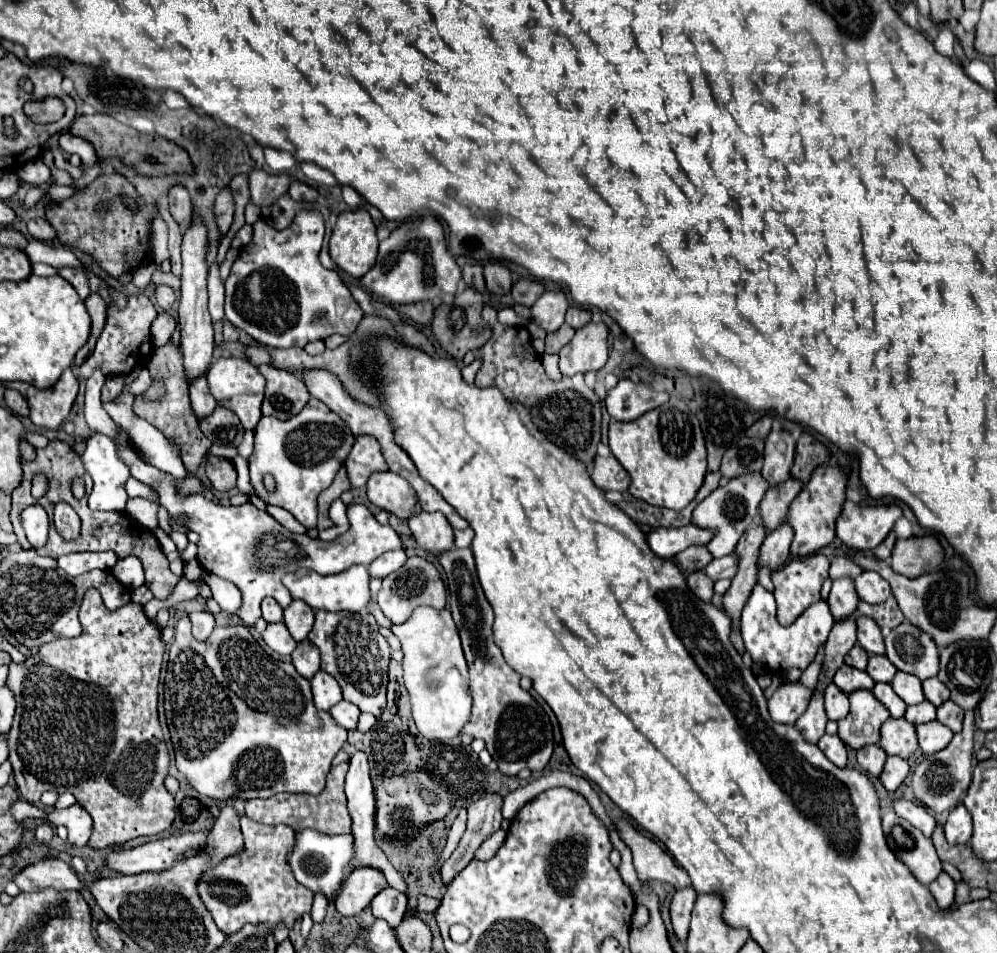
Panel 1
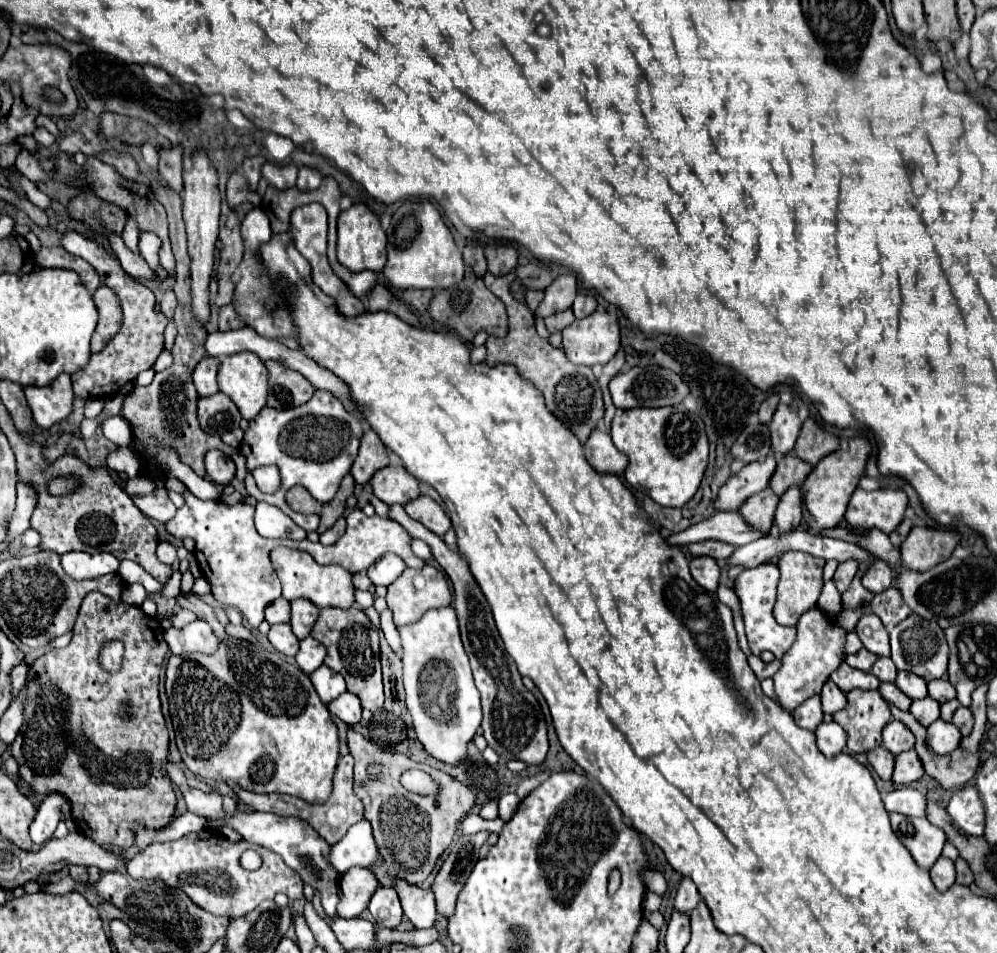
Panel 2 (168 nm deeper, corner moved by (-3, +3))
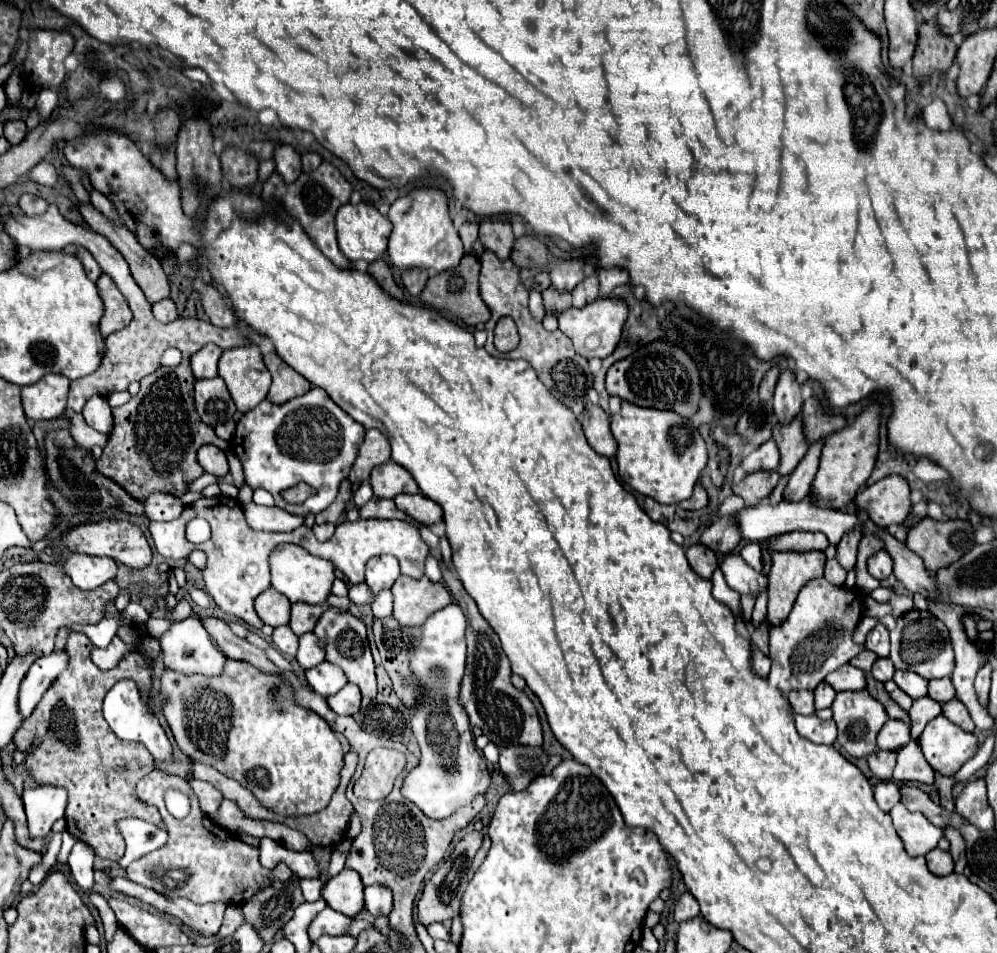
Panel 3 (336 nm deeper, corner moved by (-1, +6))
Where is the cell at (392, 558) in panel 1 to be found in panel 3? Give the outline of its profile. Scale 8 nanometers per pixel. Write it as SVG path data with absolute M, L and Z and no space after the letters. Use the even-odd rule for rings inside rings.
M378 556L366 564L366 582L374 594L378 594L384 588L392 588L398 576L400 568L394 556Z

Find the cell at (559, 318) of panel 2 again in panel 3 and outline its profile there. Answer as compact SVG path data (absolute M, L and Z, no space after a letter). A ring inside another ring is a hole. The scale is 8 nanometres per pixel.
M552 286L548 290L542 292L544 298L544 308L548 314L562 314L564 310L568 310L572 306L572 296L568 292L556 292Z

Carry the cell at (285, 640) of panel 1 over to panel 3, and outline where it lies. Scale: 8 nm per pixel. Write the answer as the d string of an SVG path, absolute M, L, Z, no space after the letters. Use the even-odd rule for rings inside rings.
M278 626L278 628L274 628L272 640L274 640L274 646L276 646L282 654L286 654L286 656L290 656L290 658L296 656L298 636L296 636L288 626Z

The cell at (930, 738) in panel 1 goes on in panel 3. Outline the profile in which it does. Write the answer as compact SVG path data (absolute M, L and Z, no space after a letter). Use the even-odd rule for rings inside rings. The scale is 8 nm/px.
M942 714L926 724L918 744L928 764L944 776L958 772L960 766L978 750L976 736L964 732Z

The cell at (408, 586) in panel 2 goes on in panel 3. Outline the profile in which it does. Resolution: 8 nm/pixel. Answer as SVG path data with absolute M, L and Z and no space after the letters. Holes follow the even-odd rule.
M398 576L392 586L392 596L394 618L400 626L420 626L432 612L442 610L452 602L446 586L432 582L426 576L418 580L410 576Z

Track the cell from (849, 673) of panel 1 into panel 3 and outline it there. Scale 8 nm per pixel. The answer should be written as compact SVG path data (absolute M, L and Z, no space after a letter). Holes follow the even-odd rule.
M844 664L836 672L830 672L826 676L826 682L836 692L844 692L844 690L864 690L866 688L866 676L864 676L864 672L860 672L860 668L852 668L850 664Z

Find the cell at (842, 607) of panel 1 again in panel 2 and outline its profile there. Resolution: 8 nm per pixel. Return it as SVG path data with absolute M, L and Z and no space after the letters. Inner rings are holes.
M848 559L846 563L838 565L838 569L834 573L834 583L836 583L840 593L844 593L848 589L848 585L852 583L856 571L858 571L858 563L854 563L854 559Z

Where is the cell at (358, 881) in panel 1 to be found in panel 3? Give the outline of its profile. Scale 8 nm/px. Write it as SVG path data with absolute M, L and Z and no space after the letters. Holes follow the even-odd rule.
M344 868L332 876L322 888L322 896L330 908L346 916L356 916L364 908L364 884L360 874L352 868Z

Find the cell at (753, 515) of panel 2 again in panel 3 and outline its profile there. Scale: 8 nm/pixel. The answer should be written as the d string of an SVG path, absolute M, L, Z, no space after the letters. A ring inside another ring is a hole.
M756 472L756 476L744 476L742 482L734 484L734 494L744 498L746 506L758 506L776 488L778 472Z

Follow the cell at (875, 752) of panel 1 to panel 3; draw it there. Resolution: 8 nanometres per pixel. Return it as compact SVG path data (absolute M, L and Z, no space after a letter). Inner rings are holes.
M876 750L868 756L868 764L870 770L876 778L880 780L890 780L892 778L892 770L896 764L896 752L886 752L886 750Z

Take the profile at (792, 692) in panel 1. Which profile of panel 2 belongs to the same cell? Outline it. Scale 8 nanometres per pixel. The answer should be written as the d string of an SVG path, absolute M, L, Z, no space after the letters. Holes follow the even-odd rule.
M812 607L798 619L796 631L798 631L796 641L792 643L790 651L786 651L780 669L772 677L780 705L788 711L794 711L800 703L820 693L824 681L844 661L844 643L846 643L846 629L842 629L834 617L826 615L818 607Z

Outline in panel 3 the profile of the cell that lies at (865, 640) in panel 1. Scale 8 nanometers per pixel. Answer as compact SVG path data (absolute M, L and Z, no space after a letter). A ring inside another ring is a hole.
M878 622L866 636L866 648L872 650L878 656L888 656L890 652L890 640L888 640L888 630L882 622Z

